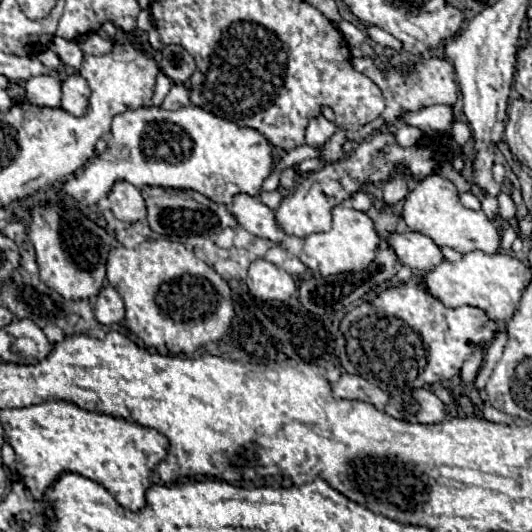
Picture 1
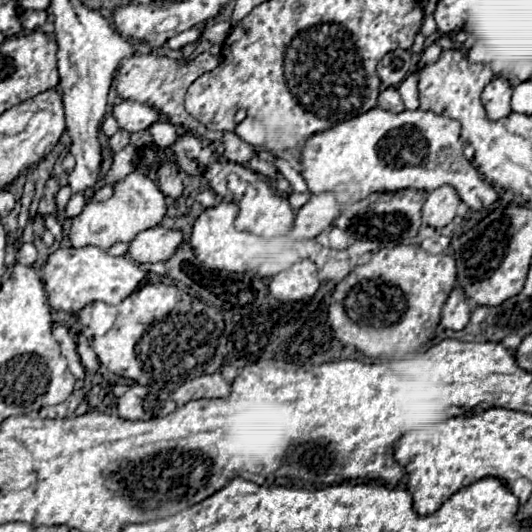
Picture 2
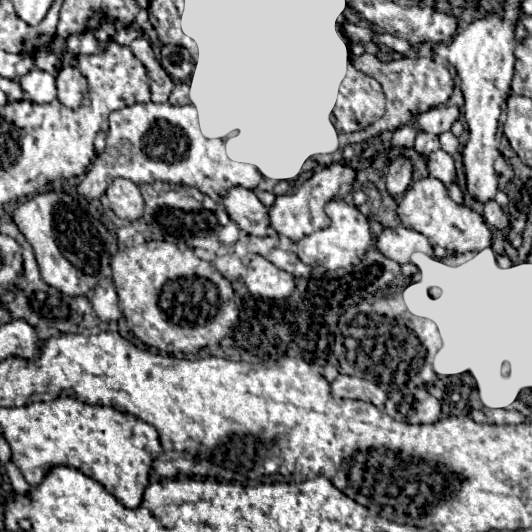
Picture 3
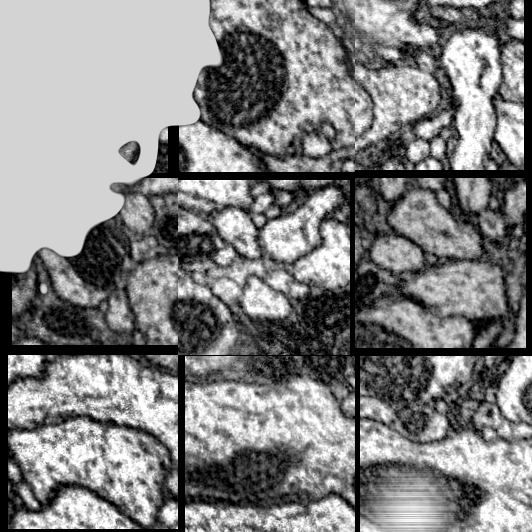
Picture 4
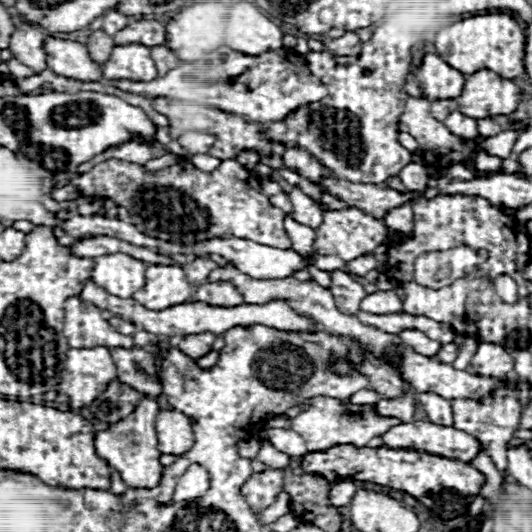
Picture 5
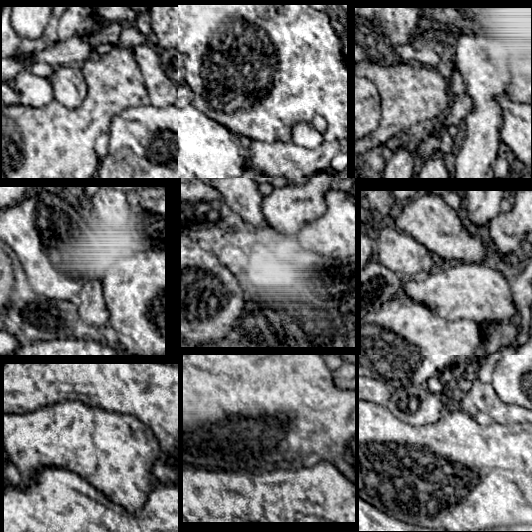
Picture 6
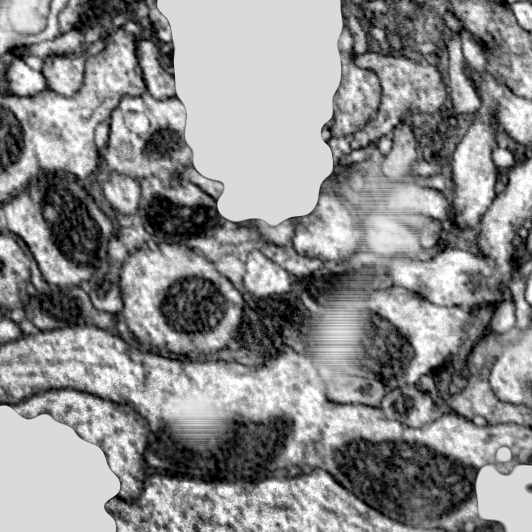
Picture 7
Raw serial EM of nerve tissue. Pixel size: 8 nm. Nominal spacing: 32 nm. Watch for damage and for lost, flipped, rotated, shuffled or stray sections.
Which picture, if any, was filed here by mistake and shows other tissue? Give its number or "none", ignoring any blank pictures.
5

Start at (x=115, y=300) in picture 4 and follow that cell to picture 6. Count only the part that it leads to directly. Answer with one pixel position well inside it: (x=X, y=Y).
(x=93, y=311)

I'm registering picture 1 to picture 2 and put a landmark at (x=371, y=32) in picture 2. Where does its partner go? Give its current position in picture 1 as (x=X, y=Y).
(x=201, y=28)

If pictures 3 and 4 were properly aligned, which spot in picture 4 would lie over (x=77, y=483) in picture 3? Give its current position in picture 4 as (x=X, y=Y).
(x=91, y=505)

